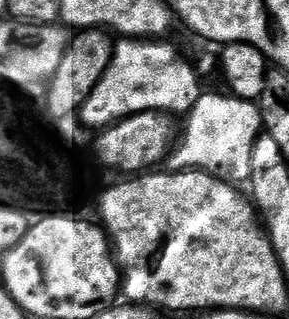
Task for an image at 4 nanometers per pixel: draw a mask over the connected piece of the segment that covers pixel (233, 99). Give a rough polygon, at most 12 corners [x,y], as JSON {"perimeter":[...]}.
{"perimeter":[[207,91],[168,171],[248,181],[263,130],[252,100]]}

